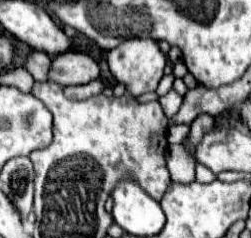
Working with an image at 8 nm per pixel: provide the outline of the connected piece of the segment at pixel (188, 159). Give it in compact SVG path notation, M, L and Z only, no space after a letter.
M168 143L168 151L166 151L166 163L168 163L168 171L172 175L174 181L178 183L190 183L194 181L194 167L196 161L192 155L188 155L184 151L184 147L176 147Z

